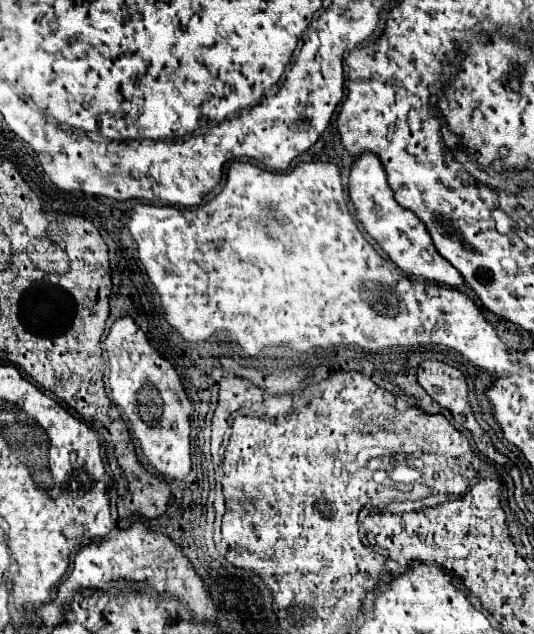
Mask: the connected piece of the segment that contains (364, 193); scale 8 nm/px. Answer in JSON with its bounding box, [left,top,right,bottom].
[349,152,463,288]

